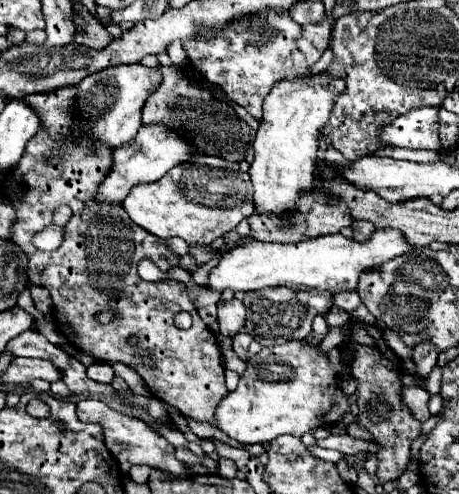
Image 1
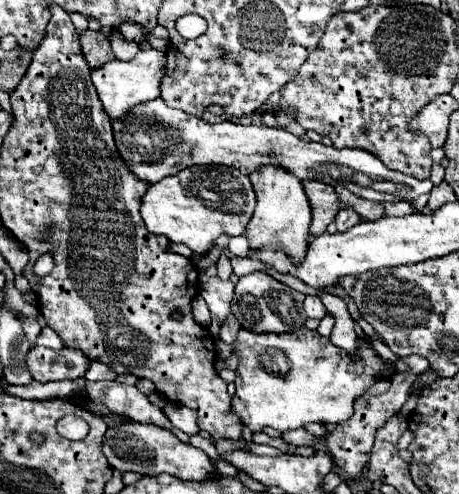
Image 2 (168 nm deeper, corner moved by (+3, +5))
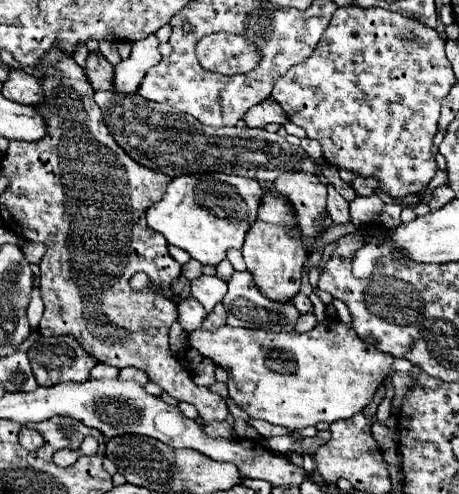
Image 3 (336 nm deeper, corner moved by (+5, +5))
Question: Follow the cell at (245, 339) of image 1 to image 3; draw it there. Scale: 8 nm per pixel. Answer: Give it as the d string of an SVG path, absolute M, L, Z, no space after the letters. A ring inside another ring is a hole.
M217 304L217 308L213 308L213 312L207 314L207 318L203 322L203 328L205 330L217 330L217 328L225 326L225 320L227 320L227 312L225 312L223 304Z

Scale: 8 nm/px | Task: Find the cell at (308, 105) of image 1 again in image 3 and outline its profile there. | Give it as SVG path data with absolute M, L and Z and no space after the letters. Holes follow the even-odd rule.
M265 190L261 204L259 204L257 220L245 234L243 256L247 262L247 270L253 274L255 284L269 298L291 300L299 292L301 272L303 272L303 264L307 260L307 248L301 240L297 214L287 196L283 196L283 194L273 196L271 192Z

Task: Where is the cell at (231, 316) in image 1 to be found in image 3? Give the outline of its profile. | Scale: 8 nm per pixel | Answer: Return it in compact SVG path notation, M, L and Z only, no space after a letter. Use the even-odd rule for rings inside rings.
M199 276L191 280L191 296L203 304L207 312L215 308L227 294L227 282L219 276Z

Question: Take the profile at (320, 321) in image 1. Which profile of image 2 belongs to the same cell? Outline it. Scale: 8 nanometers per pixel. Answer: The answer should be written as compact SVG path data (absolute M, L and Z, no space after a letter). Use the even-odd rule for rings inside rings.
M307 296L305 298L305 314L309 316L309 318L323 318L327 312L325 312L325 306L321 304L321 300L317 298L317 296Z

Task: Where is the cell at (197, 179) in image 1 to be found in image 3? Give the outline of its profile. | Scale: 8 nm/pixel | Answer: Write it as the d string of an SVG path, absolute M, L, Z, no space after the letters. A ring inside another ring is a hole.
M183 174L177 176L169 182L165 196L157 202L151 204L147 210L147 224L155 232L161 232L167 236L165 240L177 248L183 248L185 252L191 254L191 258L199 260L201 264L219 264L225 260L225 252L229 248L241 248L243 246L243 236L249 230L249 226L257 220L257 208L259 200L263 196L263 188L259 186L257 180L241 178L241 176L229 176L229 174Z

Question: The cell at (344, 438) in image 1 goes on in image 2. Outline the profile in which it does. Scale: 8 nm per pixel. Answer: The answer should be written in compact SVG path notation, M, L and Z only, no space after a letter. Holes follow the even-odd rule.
M303 428L291 430L291 432L283 432L281 438L289 446L317 446L317 438L311 436L309 432L305 432Z

